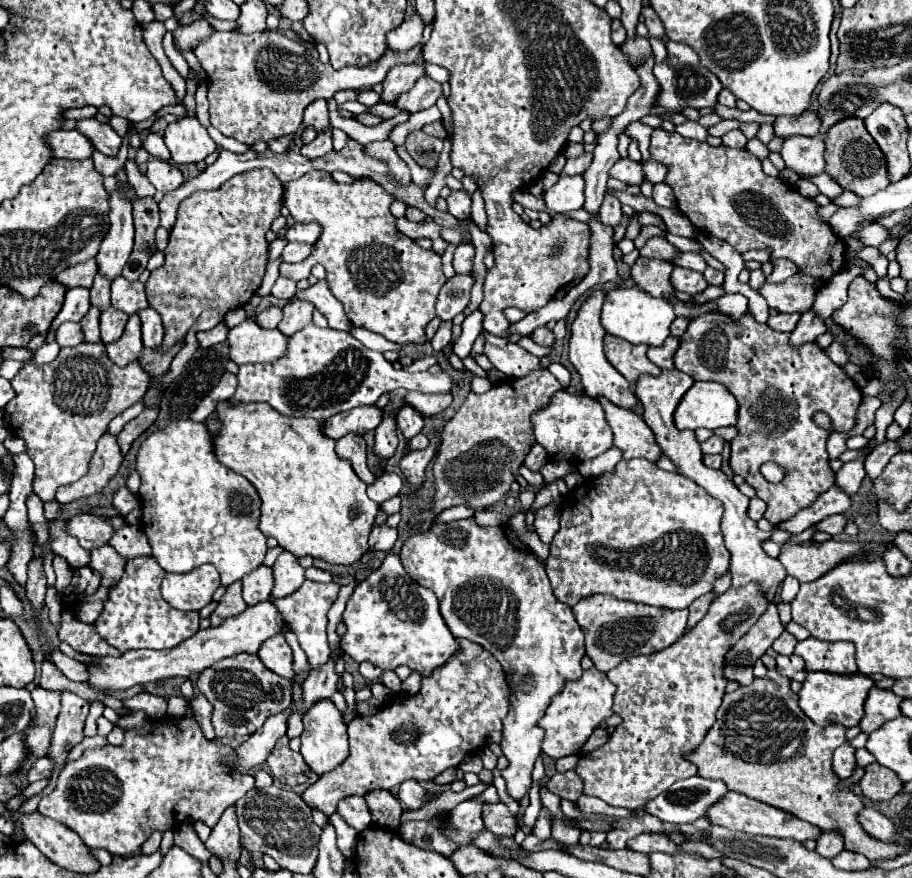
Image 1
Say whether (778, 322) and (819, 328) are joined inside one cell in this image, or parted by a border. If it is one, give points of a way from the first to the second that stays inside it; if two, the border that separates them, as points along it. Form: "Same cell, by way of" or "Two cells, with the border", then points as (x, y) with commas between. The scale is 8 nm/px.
Two cells, with the border (791, 334), (794, 331), (794, 328), (797, 326), (797, 323), (801, 318), (801, 314)

